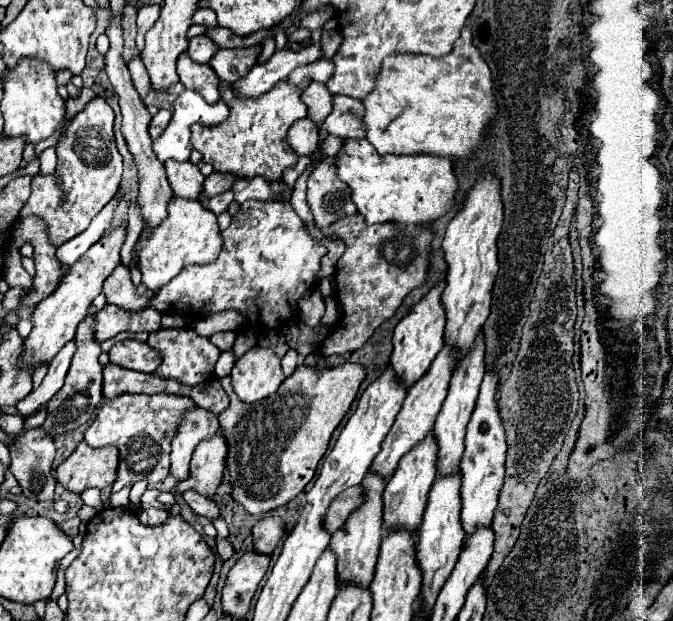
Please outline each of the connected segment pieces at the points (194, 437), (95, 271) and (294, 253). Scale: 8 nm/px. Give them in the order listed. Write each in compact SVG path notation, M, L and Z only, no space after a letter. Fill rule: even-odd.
M197 408L197 412L189 412L181 422L181 430L173 438L171 452L171 476L175 480L185 480L189 476L189 462L199 442L213 438L219 432L217 416L213 412L205 412Z
M125 228L111 230L111 234L99 238L61 278L61 284L57 286L57 292L53 296L41 300L33 314L33 330L23 342L23 354L19 356L19 368L21 370L37 370L41 364L49 364L53 356L75 336L77 324L87 316L87 308L93 302L97 294L101 294L101 284L113 272L113 268L119 264L119 248L125 240Z
M243 202L241 210L233 216L233 222L227 230L221 232L223 248L215 262L207 266L189 266L183 268L167 286L163 286L151 300L149 308L159 312L167 312L167 308L181 310L185 314L197 316L213 316L223 310L235 310L239 314L259 314L259 320L265 328L279 328L281 322L293 320L297 316L297 304L305 296L305 292L317 282L319 260L327 252L321 244L313 242L307 230L303 228L301 218L295 214L289 202Z

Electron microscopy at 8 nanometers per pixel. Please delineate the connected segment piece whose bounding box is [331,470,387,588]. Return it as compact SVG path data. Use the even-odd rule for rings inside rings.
M369 470L361 482L363 488L363 504L349 514L345 524L333 534L331 548L337 554L337 574L339 582L359 582L361 586L369 586L373 578L373 566L377 562L377 548L383 536L383 490L387 478Z

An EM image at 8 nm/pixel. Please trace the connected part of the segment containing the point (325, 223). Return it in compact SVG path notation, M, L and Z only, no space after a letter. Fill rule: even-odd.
M321 162L311 170L307 178L307 202L313 210L315 224L323 234L331 234L329 224L357 212L351 202L349 186L337 178L335 168L327 162Z

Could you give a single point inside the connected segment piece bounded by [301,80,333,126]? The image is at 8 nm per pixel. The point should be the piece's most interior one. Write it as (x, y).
(318, 100)

